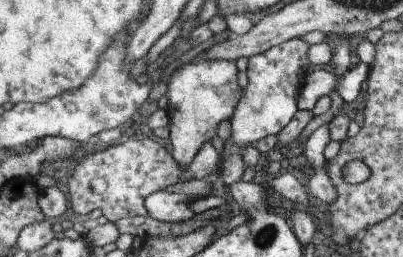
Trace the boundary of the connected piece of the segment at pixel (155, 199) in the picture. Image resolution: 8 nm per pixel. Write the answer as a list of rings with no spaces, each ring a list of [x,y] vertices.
[[[162,190],[162,192],[154,192],[146,200],[146,206],[150,210],[150,218],[156,218],[156,220],[168,222],[168,224],[180,224],[180,222],[192,220],[192,216],[194,216],[190,202],[192,202],[192,198],[186,194]]]

